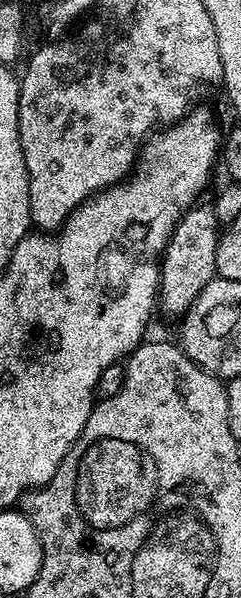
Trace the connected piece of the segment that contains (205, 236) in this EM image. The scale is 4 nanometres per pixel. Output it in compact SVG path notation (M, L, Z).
M197 203L184 212L160 262L158 305L161 310L164 308L170 316L179 318L188 312L194 299L198 299L198 295L202 295L204 288L216 277L214 255L221 232L222 225L217 221L211 204Z

